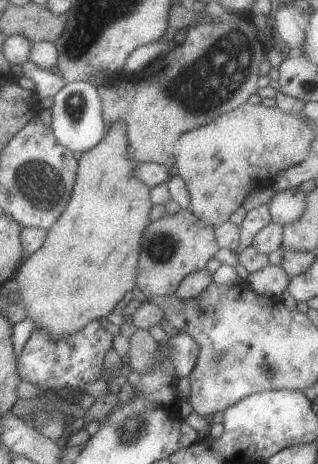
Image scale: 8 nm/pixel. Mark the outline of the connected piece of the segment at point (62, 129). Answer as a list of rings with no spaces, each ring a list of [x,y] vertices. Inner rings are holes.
[[[87,81],[65,83],[53,96],[51,104],[51,130],[55,140],[72,153],[87,152],[105,136],[106,129],[101,116],[101,98],[97,87]]]

